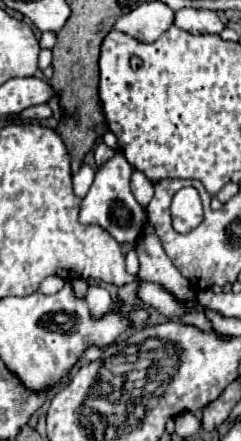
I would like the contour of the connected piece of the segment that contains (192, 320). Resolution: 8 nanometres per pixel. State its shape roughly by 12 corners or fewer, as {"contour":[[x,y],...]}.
{"contour":[[200,312],[186,314],[184,324],[212,330],[212,324]]}

